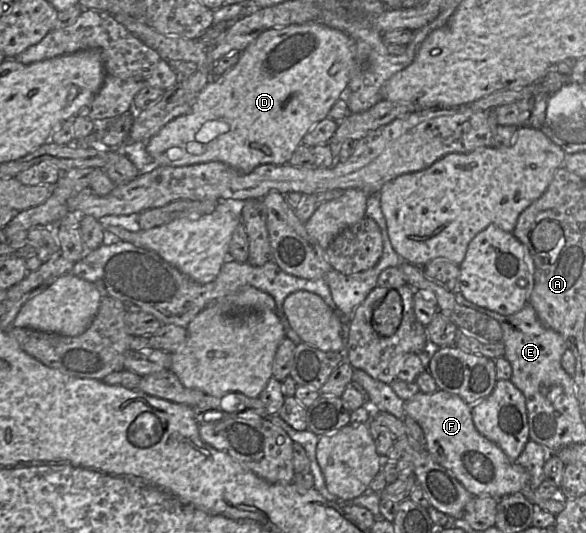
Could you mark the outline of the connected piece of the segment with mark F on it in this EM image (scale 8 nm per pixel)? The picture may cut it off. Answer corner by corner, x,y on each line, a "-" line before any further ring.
437,389
433,393
419,391
405,401
404,411
423,429
426,449
434,460
446,468
473,496
504,495
519,492
533,505
553,515
560,513
565,501
543,499
530,486
530,475
524,467
512,462
493,442
483,436
475,427
472,419
472,406
458,395

